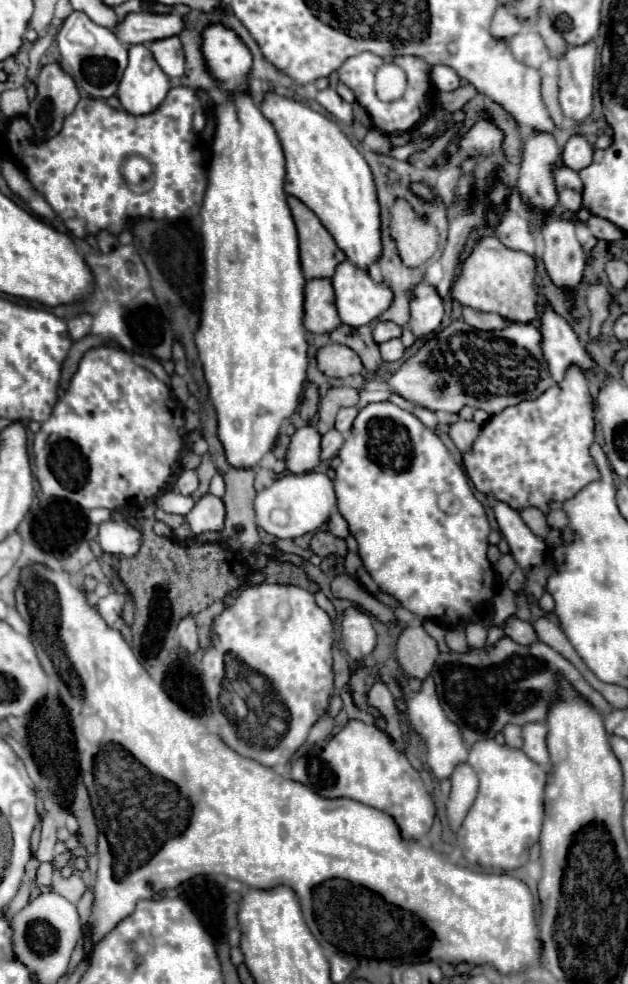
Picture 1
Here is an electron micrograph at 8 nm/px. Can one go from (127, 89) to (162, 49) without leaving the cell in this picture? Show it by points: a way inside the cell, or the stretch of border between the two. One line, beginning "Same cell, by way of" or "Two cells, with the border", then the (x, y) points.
Two cells, with the border (147, 45), (152, 51), (158, 66), (173, 81)

